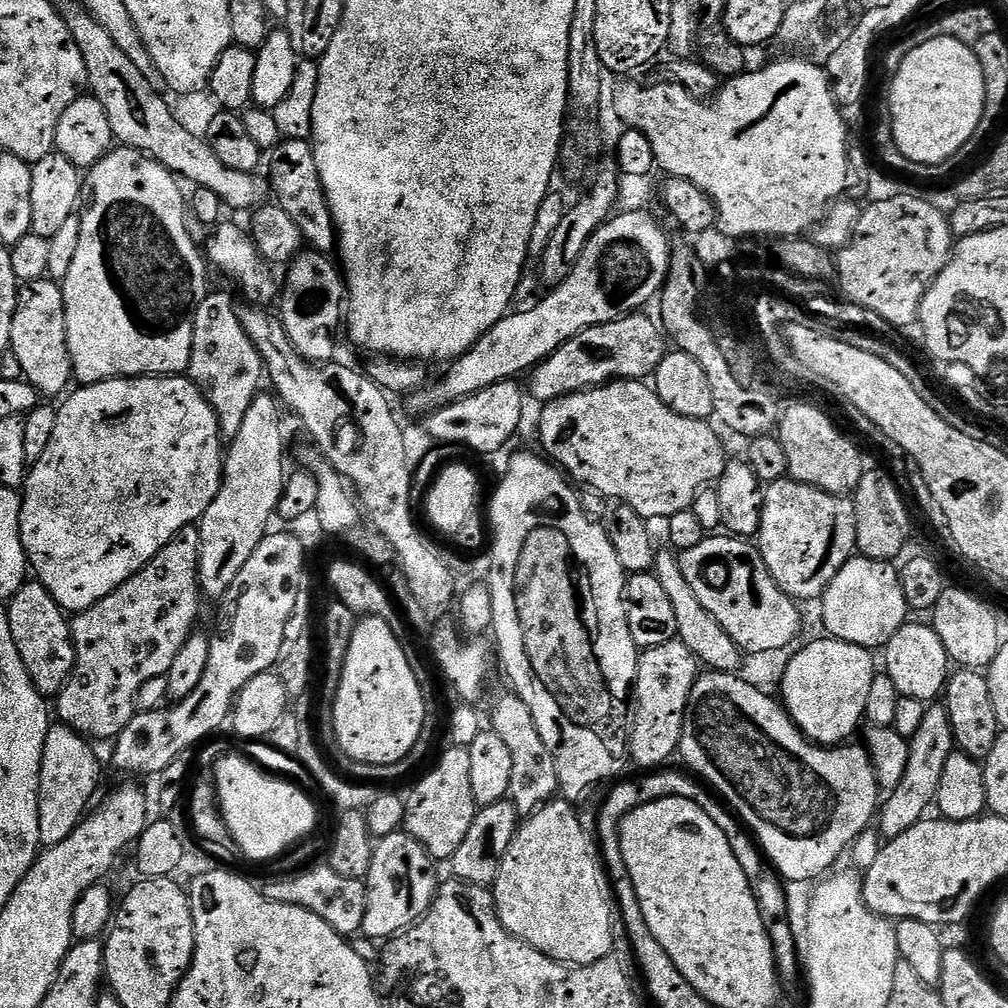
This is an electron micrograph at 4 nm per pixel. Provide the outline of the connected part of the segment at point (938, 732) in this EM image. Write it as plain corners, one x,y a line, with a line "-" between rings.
943,706
935,707
929,707
926,718
922,718
922,726
918,726
918,734
910,737
910,762
906,762
906,774
902,774
902,782
898,782
895,790
887,793
879,809
878,831
885,841
898,838
898,834
906,834
910,826
925,819
927,812
924,811
935,805
938,782
942,782
942,769
946,766
946,758
950,758
954,751
948,711

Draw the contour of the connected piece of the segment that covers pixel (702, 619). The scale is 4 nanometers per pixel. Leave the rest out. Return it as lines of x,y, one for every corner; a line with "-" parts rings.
657,551
656,561
652,563
652,572
658,578
658,582
662,582
666,595
670,598
676,621
678,621
678,630
676,631
678,639
690,650
690,654
696,656
697,661
705,669
714,672
735,673
736,667
739,666
740,659
742,659
739,646
734,642
734,638
730,638
730,634
726,634
726,630
722,630
722,626
716,621
714,614
710,614
710,610
706,610
706,606
702,606
702,602
698,602
698,598
694,598
694,590
690,590
690,586
682,574
679,555
675,551
667,551

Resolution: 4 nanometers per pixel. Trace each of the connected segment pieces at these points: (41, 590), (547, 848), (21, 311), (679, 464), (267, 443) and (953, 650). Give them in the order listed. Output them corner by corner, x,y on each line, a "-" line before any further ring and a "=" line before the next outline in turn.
26,582
7,601
8,621
10,622
10,634
14,634
14,646
18,646
18,654
34,682
34,686
45,698
55,698
60,695
66,682
72,676
76,665
76,644
72,641
72,625
63,608
54,602
54,598
39,582
=
565,799
549,800
517,827
490,891
504,929
537,948
543,956
549,956
559,964
579,966
613,955
614,892
610,887
610,876
604,870
597,843
585,835
577,809
=
47,278
35,280
29,284
20,284
18,306
14,310
14,326
10,330
12,353
22,366
23,379
36,387
41,397
52,398
59,392
69,391
68,383
73,383
72,359
66,342
66,306
64,305
64,290
57,281
=
614,379
609,383
601,384
599,387
585,388
584,391
559,397
557,400
545,403
541,408
544,409
540,412
540,444
545,448
543,451
546,453
547,459
553,465
563,469
577,485
585,484
586,487
593,488
594,491
601,492
604,496
609,496
612,502
630,506
637,514
643,516
649,522
655,522
655,520
660,519
660,521
663,521
665,518
679,512
689,511
693,507
696,496
713,482
719,480
726,463
724,444
720,441
719,434
711,428
711,423
708,420
686,418
682,414
670,410
670,406
666,406
666,402
662,402
662,398
658,398
655,387
649,386
643,380
=
261,394
254,398
250,410
246,414
246,422
242,422
242,430
230,441
224,458
224,479
220,481
220,489
210,502
210,506
198,521
200,529
200,586
205,597
222,598
228,588
238,578
238,570
246,566
250,554
263,542
269,531
268,523
277,515
280,499
284,493
284,424
280,421
281,401
275,395
=
945,587
938,602
930,611
930,623
933,630
942,638
946,654
953,665
961,668
986,670
998,658
1002,643
1000,624
988,604
983,604
972,592
963,592
960,588

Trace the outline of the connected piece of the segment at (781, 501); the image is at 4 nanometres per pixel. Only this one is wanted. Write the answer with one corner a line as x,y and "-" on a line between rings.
785,478
764,488
764,505
760,513
762,522
754,543
774,582
778,582
782,591
797,602
819,601
834,574
838,574
838,570
842,570
842,566
846,566
848,559
857,551
855,499
835,492
823,492
821,488
803,484
801,480

